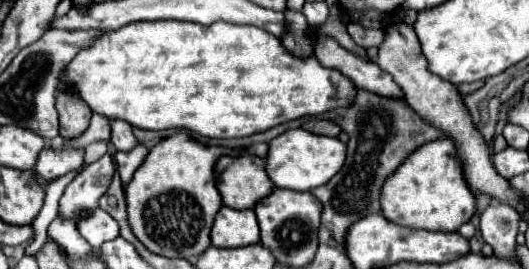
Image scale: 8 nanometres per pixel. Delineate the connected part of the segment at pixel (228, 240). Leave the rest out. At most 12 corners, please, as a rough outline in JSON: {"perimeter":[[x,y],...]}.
{"perimeter":[[222,207],[210,239],[214,247],[258,243],[254,211]]}

